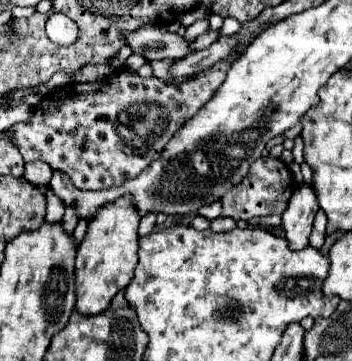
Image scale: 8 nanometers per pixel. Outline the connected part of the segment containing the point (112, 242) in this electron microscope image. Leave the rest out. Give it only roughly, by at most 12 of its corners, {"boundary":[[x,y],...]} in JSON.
{"boundary":[[104,205],[76,253],[76,311],[98,315],[138,263],[140,217]]}

